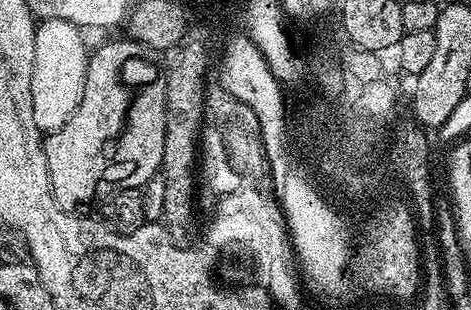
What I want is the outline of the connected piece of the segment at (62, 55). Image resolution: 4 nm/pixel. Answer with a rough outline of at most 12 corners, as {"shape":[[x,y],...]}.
{"shape":[[38,22],[33,123],[65,127],[83,98],[80,26]]}

